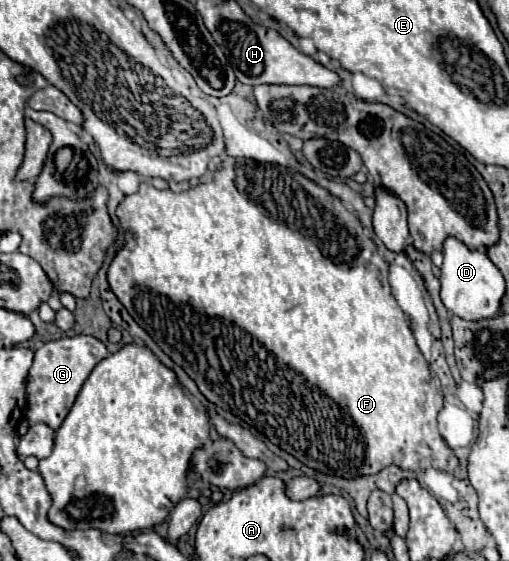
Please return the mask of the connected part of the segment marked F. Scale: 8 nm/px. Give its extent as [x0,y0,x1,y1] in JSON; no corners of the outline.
[107,158,459,478]

